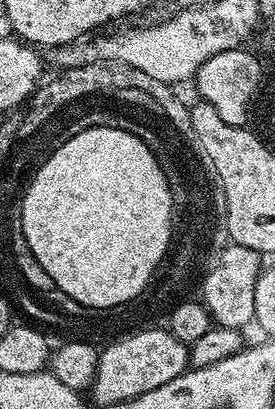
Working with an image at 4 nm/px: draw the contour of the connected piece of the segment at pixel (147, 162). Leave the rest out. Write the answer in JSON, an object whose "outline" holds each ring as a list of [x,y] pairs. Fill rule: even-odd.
{"outline":[[[88,128],[75,137],[69,138],[62,146],[55,150],[32,176],[26,186],[22,200],[22,234],[27,240],[27,246],[34,252],[36,261],[52,278],[55,289],[63,291],[69,298],[90,308],[104,308],[127,304],[129,300],[136,300],[140,296],[142,280],[146,280],[146,272],[154,268],[154,260],[160,260],[160,254],[169,245],[168,220],[171,218],[171,198],[168,187],[160,183],[158,168],[153,167],[154,152],[136,134],[126,130],[112,128]]]}

